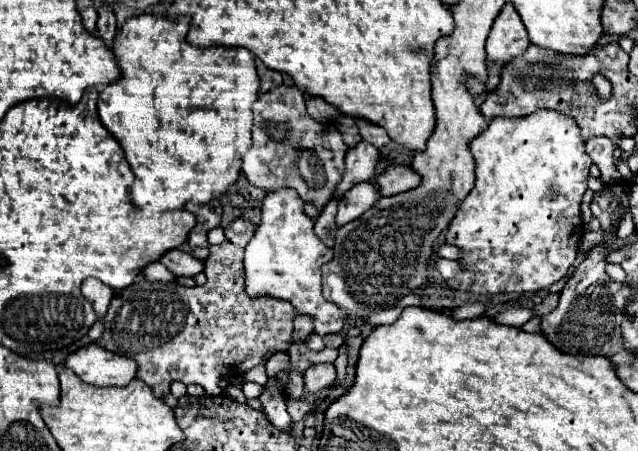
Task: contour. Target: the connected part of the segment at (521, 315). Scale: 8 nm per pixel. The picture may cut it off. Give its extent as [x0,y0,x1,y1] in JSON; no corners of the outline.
[495,309,533,327]

